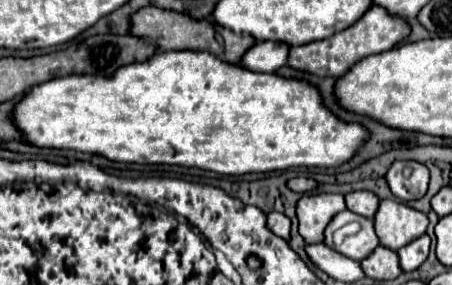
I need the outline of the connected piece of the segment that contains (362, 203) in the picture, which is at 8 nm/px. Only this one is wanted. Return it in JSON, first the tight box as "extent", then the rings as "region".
{"extent":[346,190,380,218],"region":[[[358,190],[358,192],[346,194],[348,210],[352,210],[360,216],[374,218],[374,214],[378,210],[378,204],[380,204],[380,198],[374,192],[368,192],[368,190]]]}

